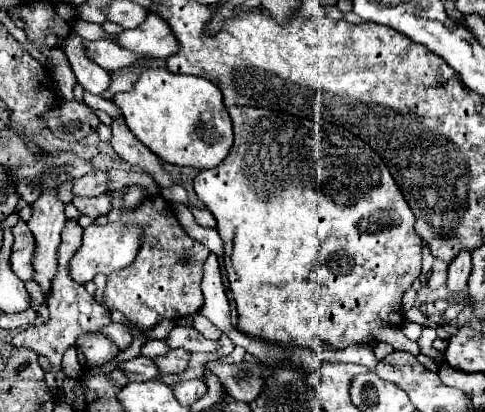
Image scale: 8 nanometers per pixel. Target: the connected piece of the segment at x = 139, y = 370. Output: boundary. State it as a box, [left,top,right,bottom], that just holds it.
[119,356,161,382]

